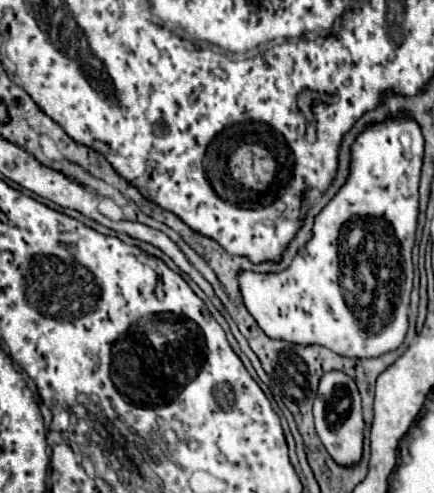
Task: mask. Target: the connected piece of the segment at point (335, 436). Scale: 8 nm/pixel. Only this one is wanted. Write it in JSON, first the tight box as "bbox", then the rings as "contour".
{"bbox":[314,371,364,465],"contour":[[[342,371],[324,373],[324,377],[320,379],[318,395],[314,399],[314,423],[322,445],[338,465],[360,463],[362,449],[364,449],[364,433],[362,433],[364,419],[360,407],[360,393],[352,377],[348,377]]]}

